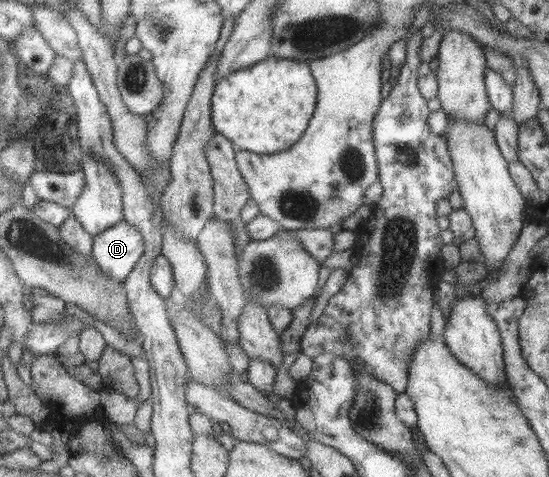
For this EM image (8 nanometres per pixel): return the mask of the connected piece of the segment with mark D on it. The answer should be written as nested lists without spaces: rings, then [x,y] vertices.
[[[125,219],[98,234],[94,241],[94,260],[105,275],[123,284],[145,253],[142,232]]]

